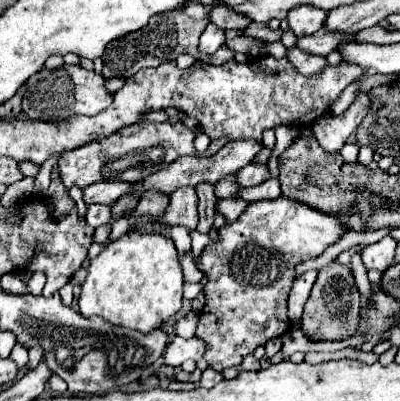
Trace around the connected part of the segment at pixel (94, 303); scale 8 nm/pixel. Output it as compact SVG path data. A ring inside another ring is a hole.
M129 230L123 234L119 240L109 242L97 258L91 260L87 278L81 286L81 296L79 296L79 308L83 316L101 316L111 324L139 330L139 332L149 332L157 326L161 326L171 314L175 314L181 308L183 300L183 272L181 264L177 260L177 250L171 238L157 234L157 232L137 232Z

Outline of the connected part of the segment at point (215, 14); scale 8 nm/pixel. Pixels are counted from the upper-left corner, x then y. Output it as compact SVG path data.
M215 6L215 8L211 10L211 22L213 22L215 26L219 26L221 30L231 30L231 28L245 30L245 28L251 24L251 20L249 20L247 16L237 14L237 12L233 12L233 10L229 10L229 8L223 8L223 6Z

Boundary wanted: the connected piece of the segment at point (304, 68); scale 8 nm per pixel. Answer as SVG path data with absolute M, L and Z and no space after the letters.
M287 48L287 58L291 60L291 64L305 76L313 76L319 74L321 68L327 64L327 60L323 56L315 56L315 54L307 54L299 48Z

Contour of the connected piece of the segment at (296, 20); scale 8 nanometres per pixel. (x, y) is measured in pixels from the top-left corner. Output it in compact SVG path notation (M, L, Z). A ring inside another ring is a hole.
M311 6L293 8L287 16L289 28L295 32L297 38L315 34L325 24L325 18L327 18L327 12L323 12L319 8L311 8Z

